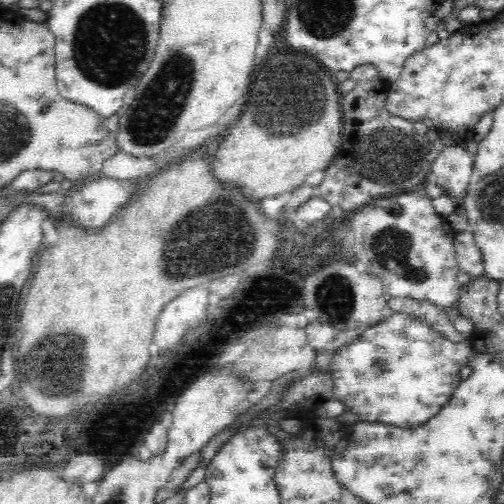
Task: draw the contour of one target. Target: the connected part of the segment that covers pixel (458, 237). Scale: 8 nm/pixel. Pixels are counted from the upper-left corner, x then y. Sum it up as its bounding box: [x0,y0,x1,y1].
[453,230,484,280]

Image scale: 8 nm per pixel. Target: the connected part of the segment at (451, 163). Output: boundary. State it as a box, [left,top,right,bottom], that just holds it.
[429,146,475,203]

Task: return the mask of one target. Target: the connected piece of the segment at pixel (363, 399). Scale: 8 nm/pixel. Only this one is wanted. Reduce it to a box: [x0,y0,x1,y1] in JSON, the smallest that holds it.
[326,313,477,430]

